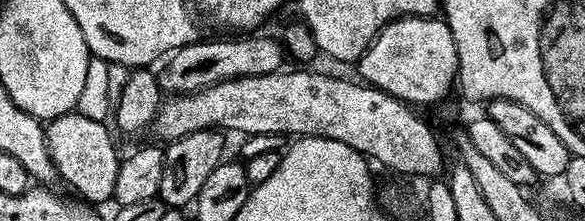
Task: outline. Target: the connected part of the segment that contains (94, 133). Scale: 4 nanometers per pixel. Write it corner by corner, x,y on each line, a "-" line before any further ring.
76,111
59,113
54,116
53,120
45,125
45,138
47,139
47,151
57,168
58,178
63,182
66,181
74,189
76,196
85,203
98,203
97,201
109,201
113,195
115,187
115,175
119,171
121,162
117,145
113,142
114,134
109,134
110,126
103,121
87,119
87,115

